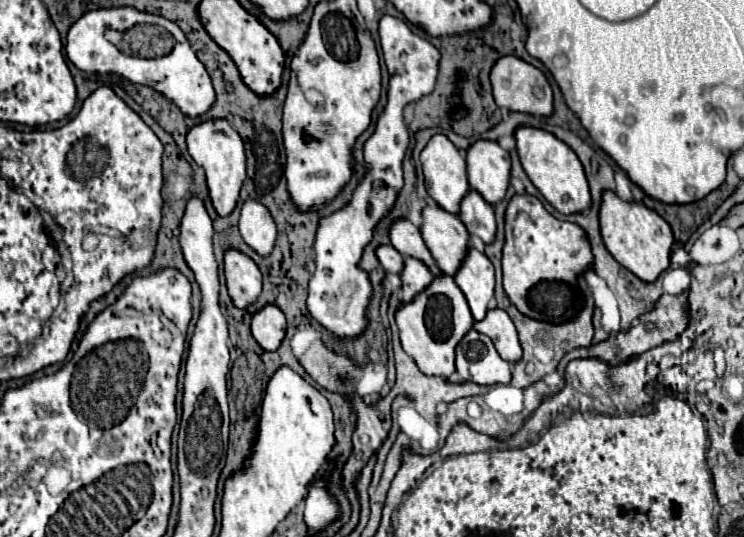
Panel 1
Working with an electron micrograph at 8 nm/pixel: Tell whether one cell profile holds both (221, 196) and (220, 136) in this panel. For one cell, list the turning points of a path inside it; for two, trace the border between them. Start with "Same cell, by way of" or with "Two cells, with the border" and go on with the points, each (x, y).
Same cell, by way of (214, 151)

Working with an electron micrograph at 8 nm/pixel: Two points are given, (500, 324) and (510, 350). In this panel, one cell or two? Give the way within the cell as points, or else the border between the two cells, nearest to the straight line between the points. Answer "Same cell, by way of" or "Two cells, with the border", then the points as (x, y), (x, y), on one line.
Same cell, by way of (503, 337)

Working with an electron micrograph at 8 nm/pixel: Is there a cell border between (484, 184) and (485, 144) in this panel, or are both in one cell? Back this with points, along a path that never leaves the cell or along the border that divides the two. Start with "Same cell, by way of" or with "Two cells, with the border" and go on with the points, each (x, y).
Same cell, by way of (486, 165)

